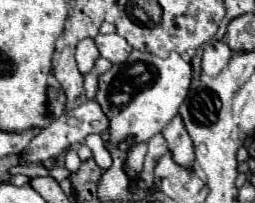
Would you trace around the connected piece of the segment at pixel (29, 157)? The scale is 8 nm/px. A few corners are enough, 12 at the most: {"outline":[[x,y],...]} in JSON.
{"outline":[[95,99],[53,119],[23,149],[21,159],[57,157],[109,121]]}

